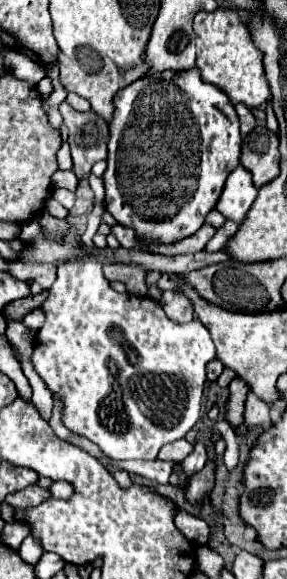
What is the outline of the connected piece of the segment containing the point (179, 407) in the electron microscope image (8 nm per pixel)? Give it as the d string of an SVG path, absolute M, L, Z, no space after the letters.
M95 260L59 264L57 280L53 282L53 286L49 290L49 298L45 300L43 310L47 314L47 320L45 320L43 328L37 332L37 338L35 338L33 364L35 364L37 374L45 380L45 384L53 392L53 396L59 396L63 400L63 404L65 404L63 424L69 430L73 430L75 434L85 436L91 442L95 442L113 460L155 460L161 446L183 438L193 428L193 424L199 420L201 400L203 400L203 386L205 386L205 380L207 380L205 378L205 364L215 358L215 346L211 342L209 330L197 318L187 322L187 324L175 324L173 320L167 318L167 314L163 312L159 302L155 302L151 298L139 298L139 296L133 296L133 294L127 294L127 292L125 294L115 292L109 286L107 278L103 276L103 265L95 262Z

